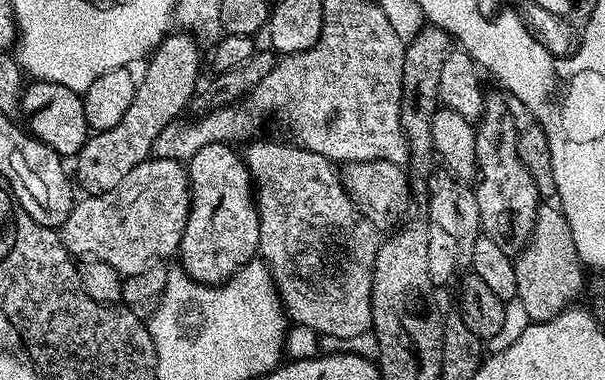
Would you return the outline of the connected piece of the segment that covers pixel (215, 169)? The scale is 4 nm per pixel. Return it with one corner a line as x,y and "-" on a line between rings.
228,142
203,145
187,161
189,172
189,216
183,229
179,248
180,266
197,283
220,285
226,283
236,271
254,262
261,242
259,241
259,217
255,202
255,188
245,160
232,151

